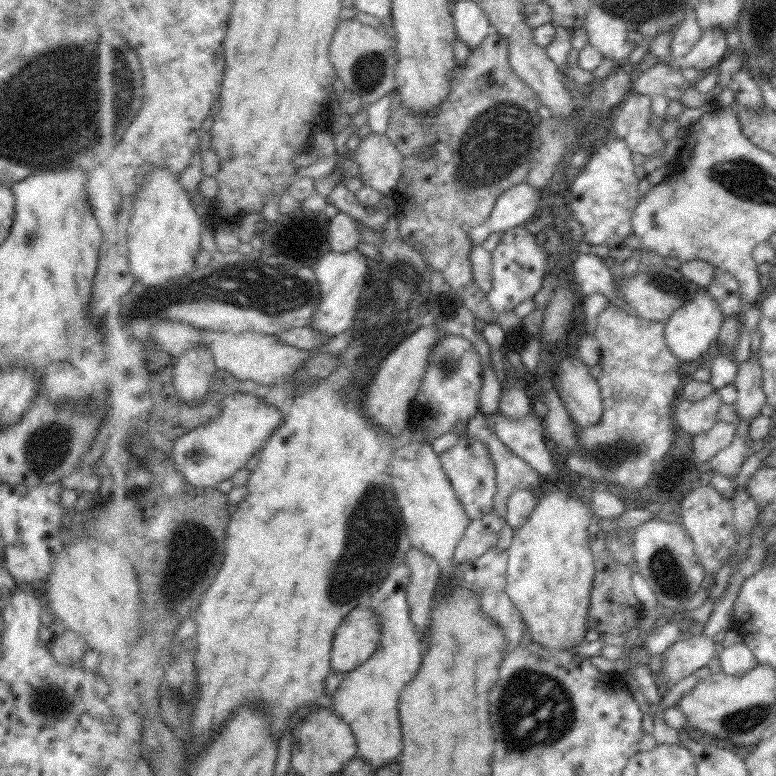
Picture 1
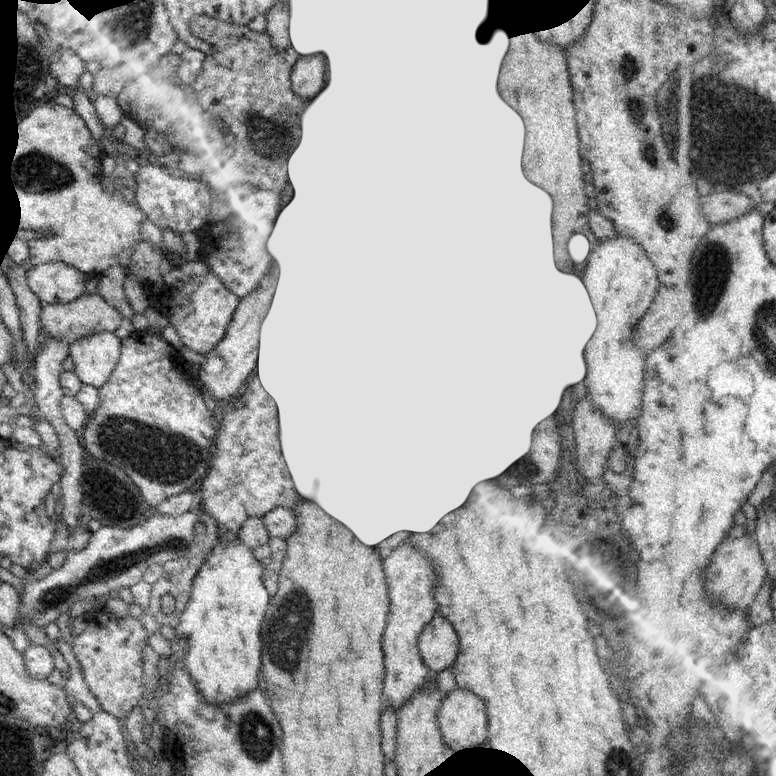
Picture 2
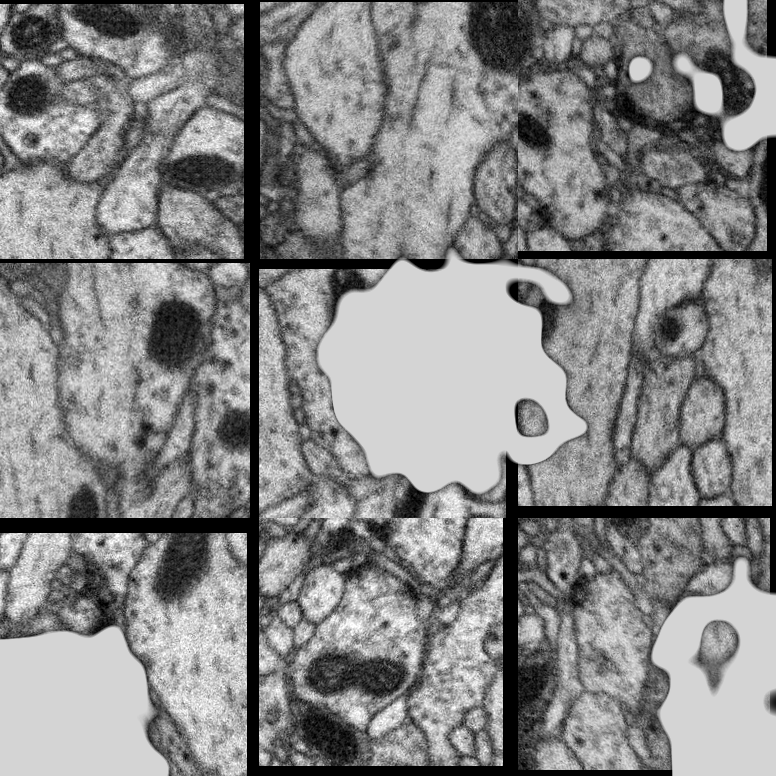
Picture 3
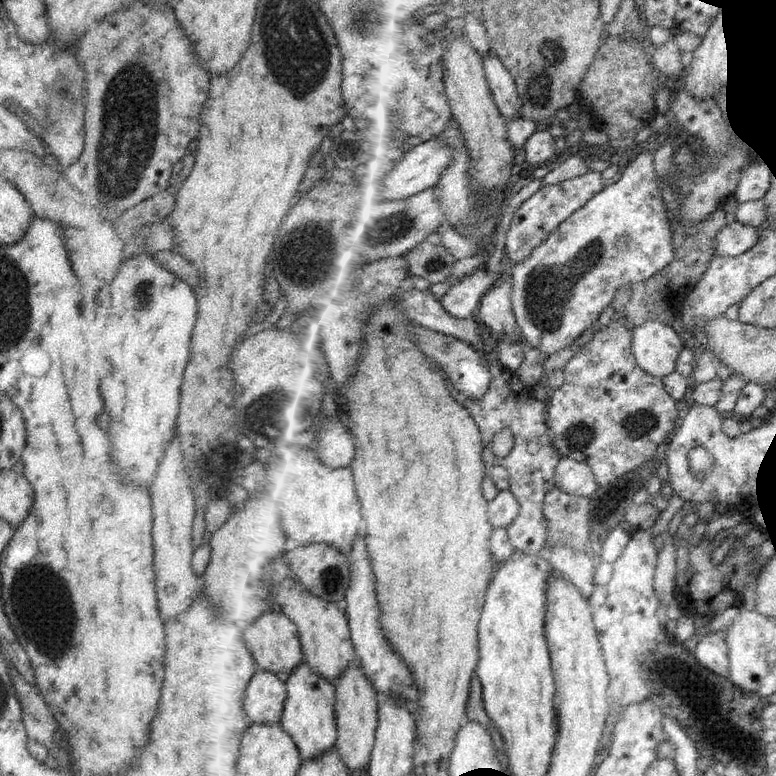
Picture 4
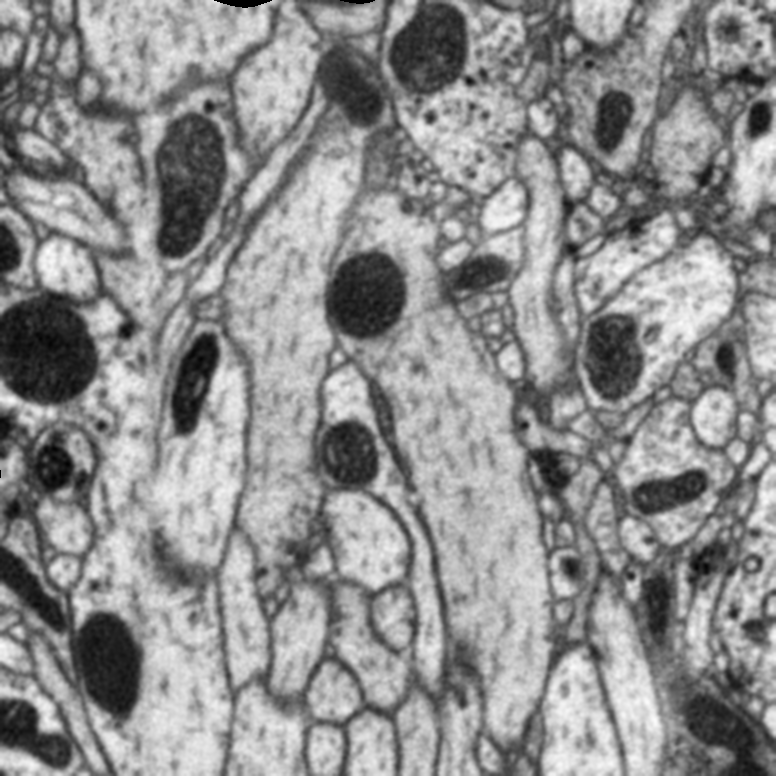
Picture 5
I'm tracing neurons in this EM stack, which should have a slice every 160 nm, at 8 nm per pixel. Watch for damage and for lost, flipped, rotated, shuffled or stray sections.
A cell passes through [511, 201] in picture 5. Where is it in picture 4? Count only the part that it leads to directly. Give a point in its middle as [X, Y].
[426, 166]

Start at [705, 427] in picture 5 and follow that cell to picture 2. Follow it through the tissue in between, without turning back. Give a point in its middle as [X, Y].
[93, 356]

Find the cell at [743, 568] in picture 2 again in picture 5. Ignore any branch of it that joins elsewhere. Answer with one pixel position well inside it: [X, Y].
[66, 526]

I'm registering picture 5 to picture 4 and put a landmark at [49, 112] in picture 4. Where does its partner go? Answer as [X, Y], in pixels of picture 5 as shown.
[107, 158]

